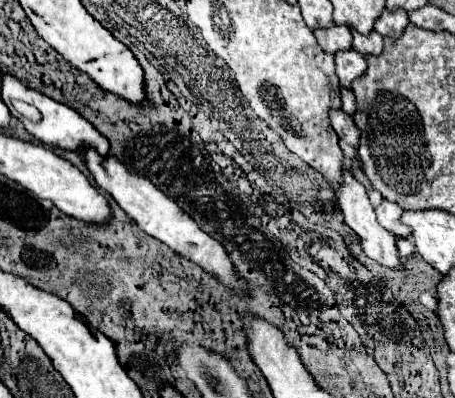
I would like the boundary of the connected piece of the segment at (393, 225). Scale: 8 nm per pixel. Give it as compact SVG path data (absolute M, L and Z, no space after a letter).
M382 201L378 207L376 207L376 217L378 217L378 223L382 227L386 227L390 233L394 233L396 237L408 237L410 235L410 227L404 225L400 221L400 215L402 215L402 207L400 205L394 205L390 201Z

